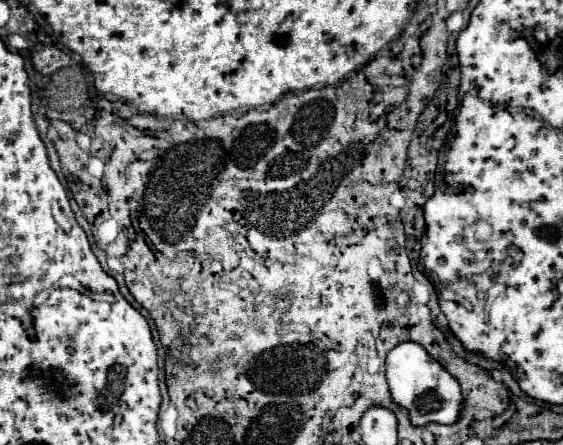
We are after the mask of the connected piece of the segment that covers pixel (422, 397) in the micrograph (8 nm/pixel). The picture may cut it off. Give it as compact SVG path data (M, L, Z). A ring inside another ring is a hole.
M402 341L398 343L386 357L386 375L392 399L408 409L412 425L426 425L426 423L456 423L460 419L460 411L464 407L464 395L460 383L444 371L436 359L420 347L416 341Z

